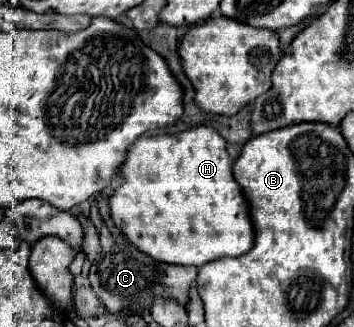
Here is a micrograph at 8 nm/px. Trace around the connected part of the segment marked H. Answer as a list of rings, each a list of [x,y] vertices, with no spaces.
[[[197,126],[197,128],[191,128],[191,130],[179,132],[179,134],[141,136],[137,142],[133,142],[129,146],[127,160],[121,168],[121,178],[123,178],[123,184],[119,184],[109,198],[109,212],[111,212],[111,218],[113,218],[115,226],[143,254],[147,254],[151,258],[157,258],[159,262],[169,262],[169,264],[179,264],[179,266],[201,266],[205,262],[213,262],[213,260],[219,260],[219,258],[225,258],[225,256],[241,256],[241,254],[249,252],[249,248],[253,246],[253,226],[251,226],[253,222],[249,220],[249,208],[247,208],[245,196],[241,192],[241,186],[233,178],[233,158],[227,152],[227,142],[211,126]]]

